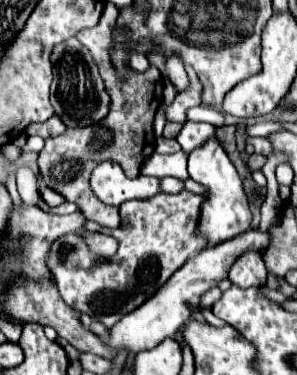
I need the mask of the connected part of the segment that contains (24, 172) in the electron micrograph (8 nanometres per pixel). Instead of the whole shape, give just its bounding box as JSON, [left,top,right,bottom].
[17,167,49,212]

